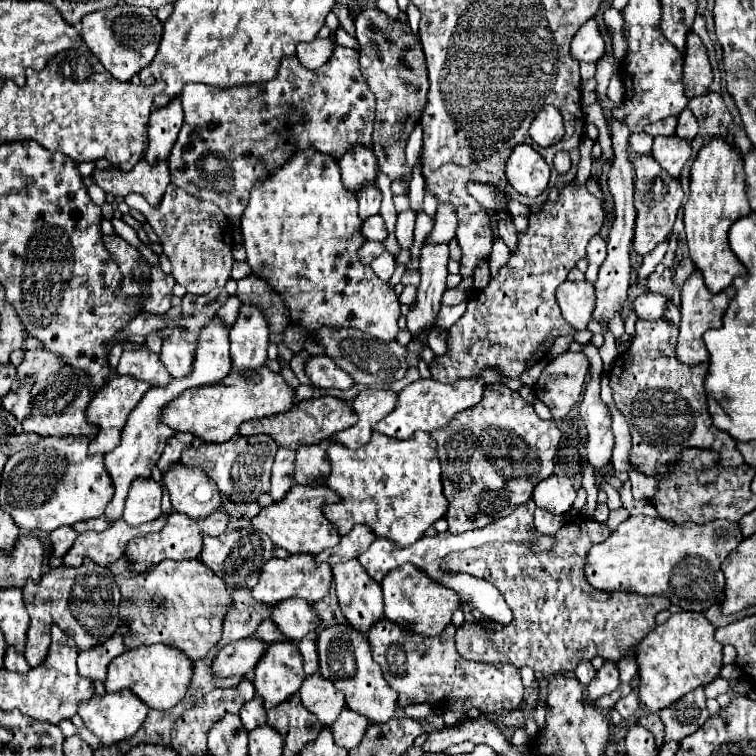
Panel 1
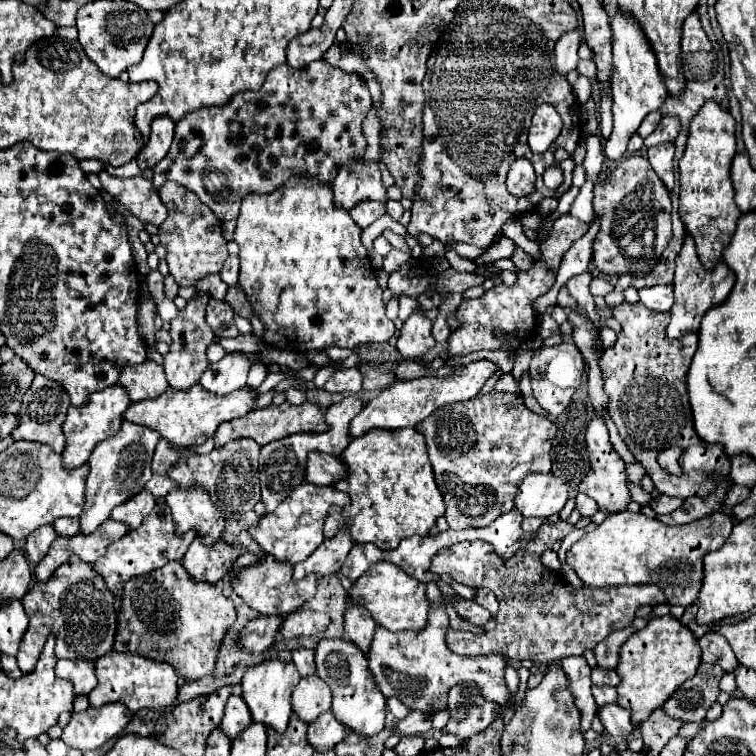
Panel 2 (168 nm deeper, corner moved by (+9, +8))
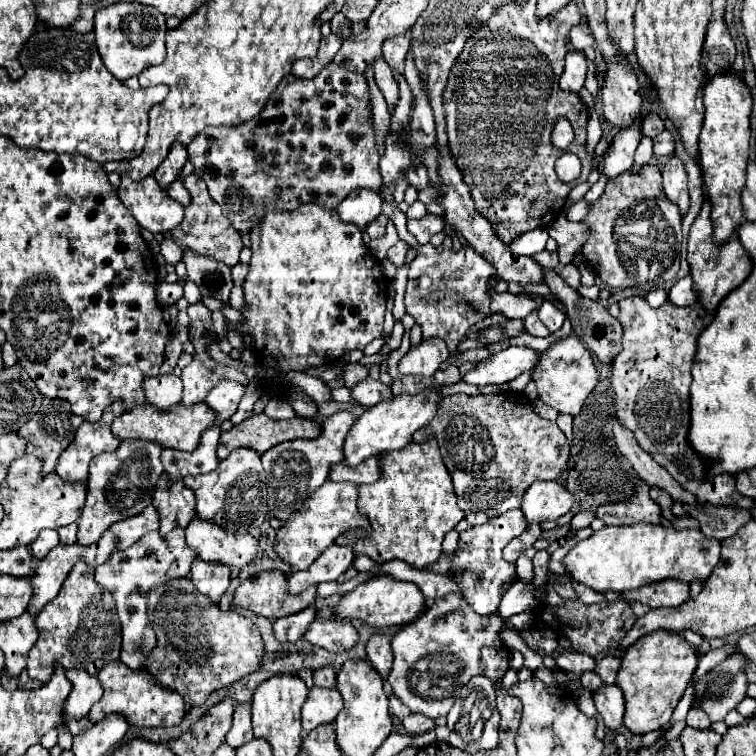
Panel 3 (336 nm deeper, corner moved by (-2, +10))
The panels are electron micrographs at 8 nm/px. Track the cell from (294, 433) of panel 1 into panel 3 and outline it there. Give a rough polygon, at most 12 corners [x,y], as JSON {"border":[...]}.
{"border":[[252,415],[218,445],[218,459],[236,447],[260,453],[290,439],[316,439],[322,427],[294,415]]}

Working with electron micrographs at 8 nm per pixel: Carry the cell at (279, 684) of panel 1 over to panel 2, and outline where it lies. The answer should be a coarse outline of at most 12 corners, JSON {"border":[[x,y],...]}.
{"border":[[267,659],[245,673],[251,719],[285,733],[293,663]]}

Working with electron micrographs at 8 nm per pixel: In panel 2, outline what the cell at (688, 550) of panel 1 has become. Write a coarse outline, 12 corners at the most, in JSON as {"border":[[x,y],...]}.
{"border":[[615,513],[567,551],[587,587],[653,583],[691,605],[703,557],[733,529],[713,513],[663,525]]}

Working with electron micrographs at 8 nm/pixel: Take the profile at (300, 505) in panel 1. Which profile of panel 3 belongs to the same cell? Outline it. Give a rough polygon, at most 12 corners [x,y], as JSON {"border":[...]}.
{"border":[[326,481],[276,531],[294,569],[368,527],[358,485]]}

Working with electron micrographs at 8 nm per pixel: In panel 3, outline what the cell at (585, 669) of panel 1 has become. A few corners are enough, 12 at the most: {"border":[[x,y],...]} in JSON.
{"border":[[564,651],[556,657],[558,667],[582,677],[594,671],[594,657]]}

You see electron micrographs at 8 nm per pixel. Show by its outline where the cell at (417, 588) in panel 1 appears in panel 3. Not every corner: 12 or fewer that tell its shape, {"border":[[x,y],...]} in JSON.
{"border":[[376,575],[346,593],[338,617],[376,629],[418,619],[418,585]]}

